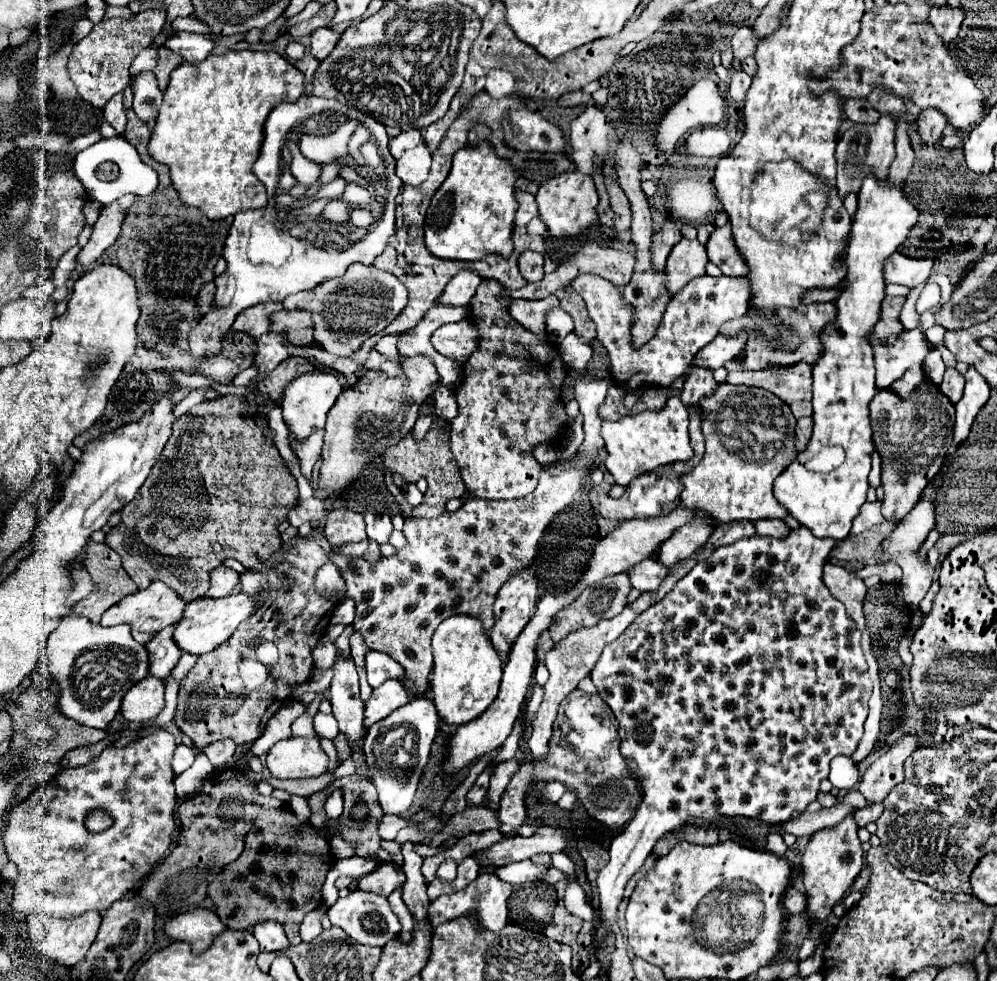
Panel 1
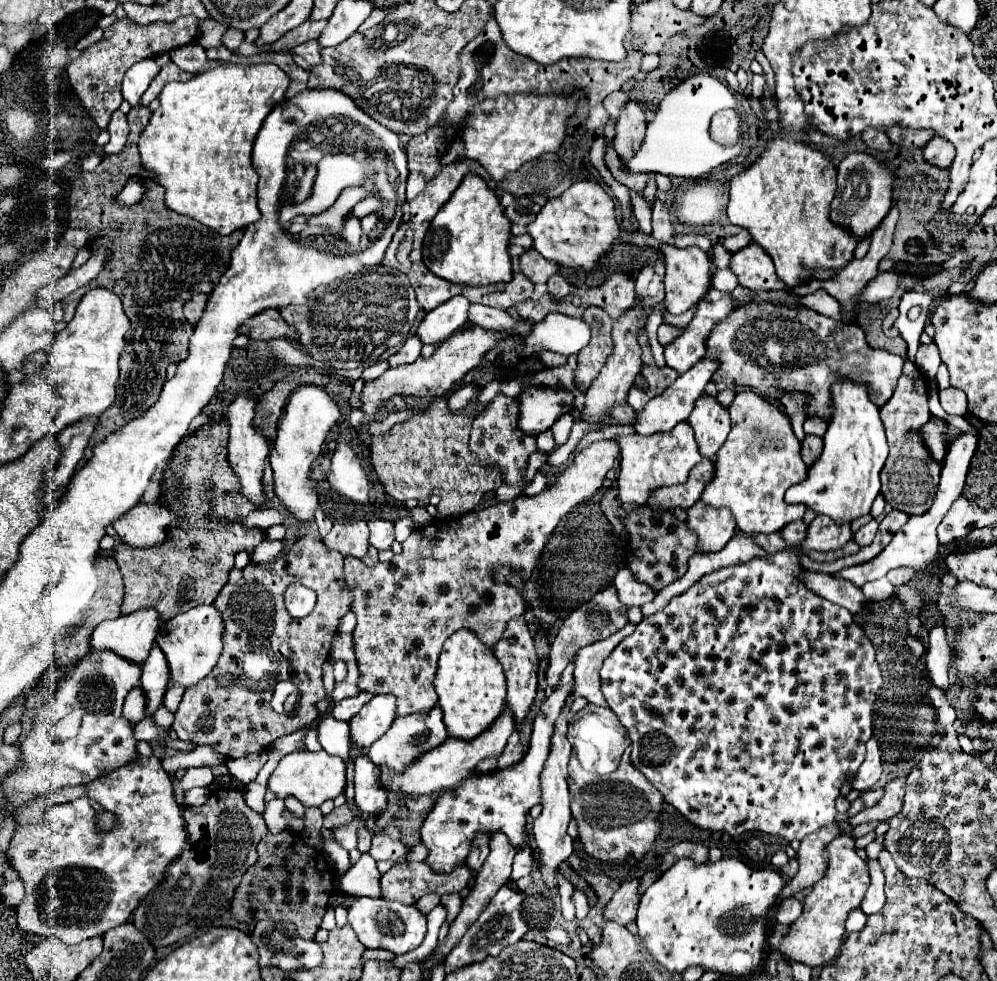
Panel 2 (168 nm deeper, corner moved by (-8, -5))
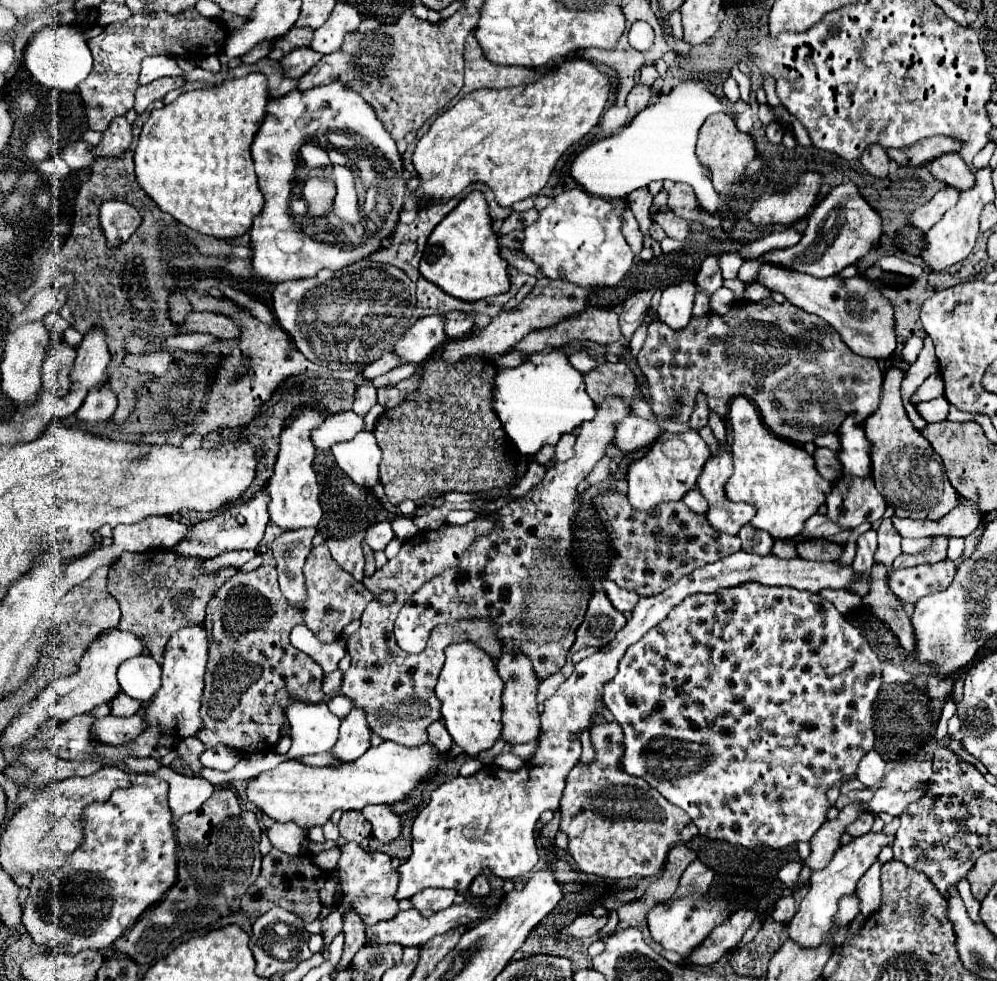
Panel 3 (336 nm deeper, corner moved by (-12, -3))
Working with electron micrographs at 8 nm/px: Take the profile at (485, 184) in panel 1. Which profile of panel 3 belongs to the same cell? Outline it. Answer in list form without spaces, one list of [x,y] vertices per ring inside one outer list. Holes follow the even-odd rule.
[[[470,192],[464,200],[460,200],[460,204],[434,228],[434,232],[428,238],[424,256],[420,260],[420,274],[434,282],[440,290],[444,290],[448,296],[454,296],[458,300],[464,302],[476,302],[488,296],[496,296],[496,294],[504,294],[510,288],[510,280],[508,280],[508,264],[506,260],[500,258],[498,254],[498,236],[492,232],[492,220],[488,216],[488,204],[484,200],[482,192]]]

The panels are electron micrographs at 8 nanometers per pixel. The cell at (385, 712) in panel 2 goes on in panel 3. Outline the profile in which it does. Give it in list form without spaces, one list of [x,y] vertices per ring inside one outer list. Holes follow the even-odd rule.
[[[352,710],[340,724],[340,734],[336,746],[332,746],[332,756],[342,762],[354,762],[370,748],[370,726],[364,718],[364,710]]]

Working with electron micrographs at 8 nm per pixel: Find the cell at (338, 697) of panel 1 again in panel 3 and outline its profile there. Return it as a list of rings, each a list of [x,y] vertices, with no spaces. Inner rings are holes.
[[[366,806],[362,810],[364,818],[372,824],[372,836],[380,842],[392,842],[400,836],[400,818],[390,812],[390,806]]]

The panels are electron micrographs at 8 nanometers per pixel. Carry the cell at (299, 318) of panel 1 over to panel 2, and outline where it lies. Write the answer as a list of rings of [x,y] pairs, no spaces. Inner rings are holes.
[[[266,310],[258,316],[250,318],[242,328],[240,334],[248,334],[254,340],[270,342],[274,338],[286,338],[290,342],[298,342],[298,334],[294,326],[290,326],[278,310]]]

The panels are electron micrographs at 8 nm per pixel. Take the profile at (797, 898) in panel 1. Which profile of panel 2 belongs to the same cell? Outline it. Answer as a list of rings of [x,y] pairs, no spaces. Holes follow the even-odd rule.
[[[792,896],[792,898],[786,898],[786,900],[782,900],[782,902],[778,904],[776,920],[778,920],[780,924],[788,924],[788,926],[790,926],[800,914],[802,914],[802,902]]]

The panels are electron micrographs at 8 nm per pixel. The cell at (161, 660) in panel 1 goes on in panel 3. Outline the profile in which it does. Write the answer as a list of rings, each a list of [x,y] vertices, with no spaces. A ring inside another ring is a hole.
[[[144,710],[136,712],[130,718],[116,718],[108,714],[96,720],[96,726],[92,726],[92,738],[96,738],[96,742],[106,742],[116,746],[136,740],[142,730],[144,730]]]

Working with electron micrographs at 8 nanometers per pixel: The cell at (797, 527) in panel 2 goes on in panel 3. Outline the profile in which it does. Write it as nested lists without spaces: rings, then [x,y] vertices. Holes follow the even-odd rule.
[[[814,514],[808,518],[806,522],[806,528],[804,528],[806,534],[812,534],[812,536],[824,536],[824,538],[832,538],[834,534],[842,532],[840,526],[836,526],[834,522],[828,522],[826,516],[822,514]]]

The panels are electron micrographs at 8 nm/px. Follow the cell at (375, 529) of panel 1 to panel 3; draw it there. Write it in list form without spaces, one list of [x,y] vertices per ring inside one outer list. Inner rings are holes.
[[[378,522],[374,526],[370,526],[366,530],[366,536],[364,536],[364,542],[374,550],[384,550],[388,546],[388,542],[394,538],[394,532],[392,532],[392,526],[390,522]]]

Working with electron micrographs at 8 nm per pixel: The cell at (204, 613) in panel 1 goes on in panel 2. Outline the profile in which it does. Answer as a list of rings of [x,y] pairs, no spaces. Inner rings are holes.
[[[214,604],[196,606],[188,612],[174,616],[172,620],[166,620],[166,624],[160,628],[156,636],[156,644],[166,654],[170,674],[172,674],[170,682],[178,682],[188,688],[198,680],[202,680],[216,666],[220,658],[222,634],[224,634],[224,620],[220,618],[220,612]]]

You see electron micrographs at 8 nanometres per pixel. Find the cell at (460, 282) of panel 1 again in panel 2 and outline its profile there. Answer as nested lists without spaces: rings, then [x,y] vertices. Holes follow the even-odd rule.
[[[454,296],[446,304],[428,312],[426,318],[420,322],[416,334],[422,338],[424,344],[440,344],[466,324],[468,308],[470,302],[464,296]]]

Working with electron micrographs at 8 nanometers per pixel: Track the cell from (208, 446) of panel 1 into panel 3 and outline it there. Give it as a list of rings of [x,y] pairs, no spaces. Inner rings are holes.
[[[152,550],[144,554],[124,552],[108,572],[108,592],[116,598],[122,610],[118,628],[136,634],[154,660],[162,662],[168,638],[192,622],[204,624],[204,610],[208,600],[234,574],[234,568],[224,568],[218,574],[204,576],[198,572],[196,558],[184,560],[170,550]]]

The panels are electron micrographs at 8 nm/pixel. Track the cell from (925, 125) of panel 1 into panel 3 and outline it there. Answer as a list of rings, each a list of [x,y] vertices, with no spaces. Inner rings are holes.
[[[944,154],[928,164],[928,170],[932,176],[960,192],[970,190],[976,184],[974,172],[968,168],[968,164],[958,154]]]

